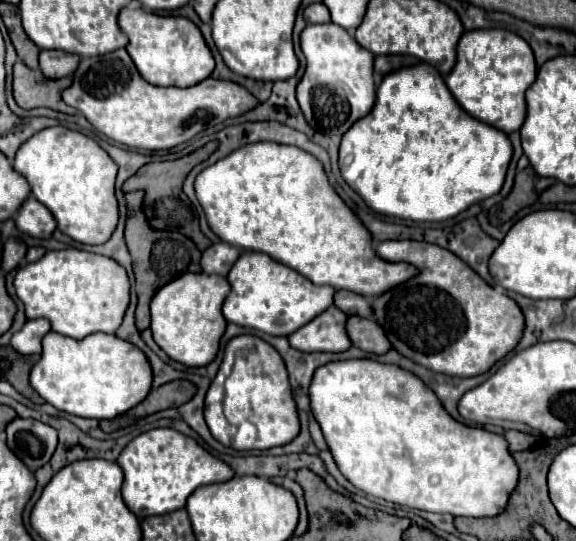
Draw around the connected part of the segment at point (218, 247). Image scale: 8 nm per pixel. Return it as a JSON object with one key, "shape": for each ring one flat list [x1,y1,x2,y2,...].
{"shape":[[215,243,211,247,207,247,201,255,201,269,207,275,221,275,225,277,229,273,229,269,233,267,233,263,239,257,239,249,235,249,233,245,227,243]]}

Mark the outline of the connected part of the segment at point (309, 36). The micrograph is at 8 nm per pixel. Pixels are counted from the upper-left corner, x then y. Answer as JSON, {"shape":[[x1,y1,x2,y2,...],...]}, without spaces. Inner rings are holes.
{"shape":[[335,23,307,25,301,33,301,49,307,59,305,75,297,85,297,101,307,123,327,137,343,137,345,131,361,117,365,117,375,103,375,81,373,81,373,55,365,51,347,31,341,31]]}

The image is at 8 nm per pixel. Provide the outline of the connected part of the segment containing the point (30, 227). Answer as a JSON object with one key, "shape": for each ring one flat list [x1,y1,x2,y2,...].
{"shape":[[27,197,15,215,15,227,25,235,45,239,55,231,55,219,41,203]]}

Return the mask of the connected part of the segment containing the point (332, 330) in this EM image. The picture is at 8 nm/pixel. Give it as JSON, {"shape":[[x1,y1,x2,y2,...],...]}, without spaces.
{"shape":[[329,307,321,315,317,315,309,325,297,329,289,335,289,345,303,353,339,353,351,347,349,337,345,333,347,315,341,313,337,307]]}

